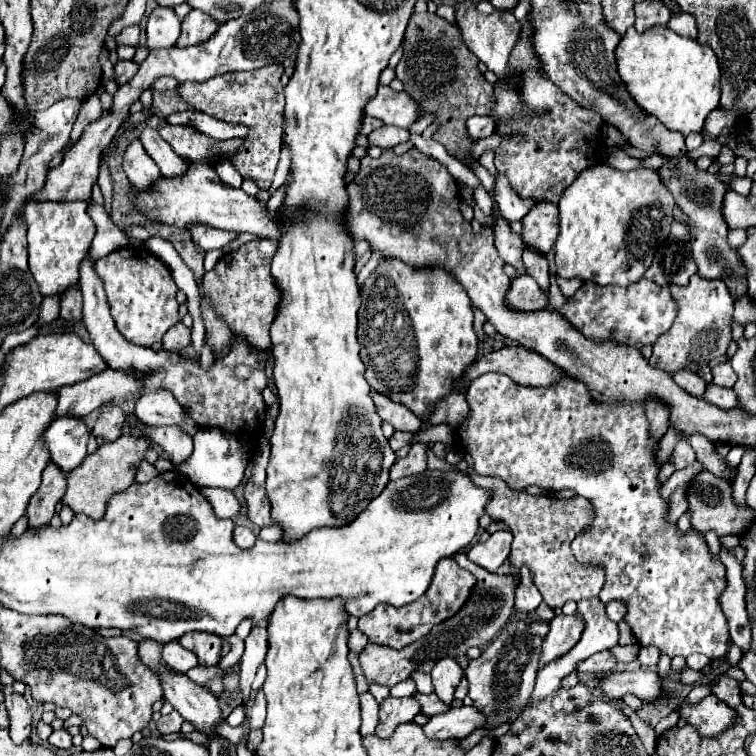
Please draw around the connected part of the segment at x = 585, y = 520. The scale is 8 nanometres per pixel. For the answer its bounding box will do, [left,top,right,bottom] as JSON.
[470,472,604,608]

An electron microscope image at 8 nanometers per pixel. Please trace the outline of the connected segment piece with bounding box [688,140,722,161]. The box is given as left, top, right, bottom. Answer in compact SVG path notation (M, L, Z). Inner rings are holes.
M710 140L710 142L704 142L704 144L696 150L690 151L688 155L694 161L700 158L700 156L710 156L710 158L716 158L716 156L720 154L720 150L722 150L722 144L720 144L718 140Z

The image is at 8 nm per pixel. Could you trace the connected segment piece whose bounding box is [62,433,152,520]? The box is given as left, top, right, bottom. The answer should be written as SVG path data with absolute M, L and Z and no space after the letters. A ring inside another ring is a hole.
M122 434L116 442L106 442L102 444L92 456L86 456L86 460L68 474L68 490L62 498L64 504L68 504L74 512L82 512L90 516L92 520L100 520L106 514L108 500L124 492L128 486L136 482L136 472L140 462L144 460L146 452L152 448L152 442L148 436L138 436L132 434Z

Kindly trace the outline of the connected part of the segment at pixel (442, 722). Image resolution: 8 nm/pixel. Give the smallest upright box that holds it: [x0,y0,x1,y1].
[422,706,484,740]

